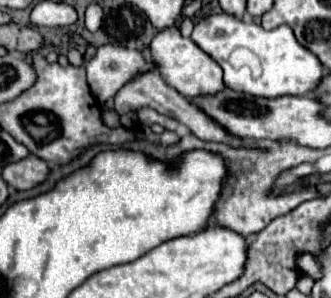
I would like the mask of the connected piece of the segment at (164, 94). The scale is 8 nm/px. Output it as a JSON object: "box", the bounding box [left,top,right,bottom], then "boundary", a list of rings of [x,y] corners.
{"box":[114,70,260,148],"boundary":[[[152,70],[152,72],[146,72],[138,78],[134,78],[132,82],[128,82],[116,96],[114,96],[114,108],[116,112],[122,116],[122,114],[128,114],[132,110],[138,110],[142,106],[150,106],[154,108],[156,112],[160,114],[166,114],[170,118],[176,118],[180,124],[188,126],[192,134],[196,134],[200,140],[212,140],[212,142],[226,142],[228,146],[234,146],[234,148],[258,148],[260,144],[258,142],[244,142],[232,134],[226,134],[226,130],[222,130],[222,126],[218,126],[218,122],[214,122],[214,118],[206,118],[206,114],[202,114],[202,110],[194,110],[194,106],[190,106],[190,102],[186,102],[186,96],[178,94],[172,86],[166,86],[166,82],[162,80],[162,76]]]}

